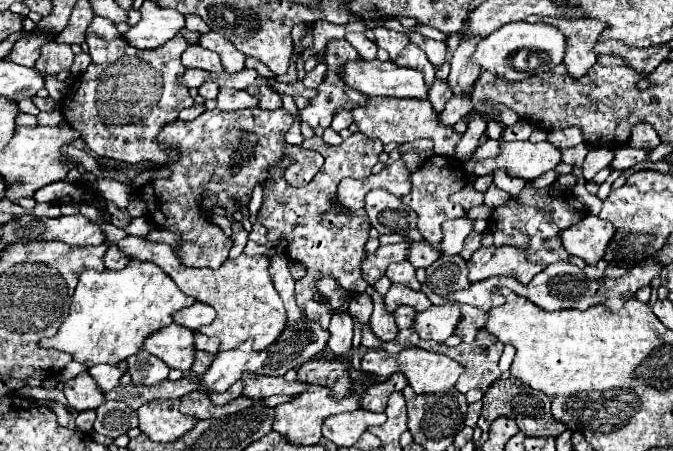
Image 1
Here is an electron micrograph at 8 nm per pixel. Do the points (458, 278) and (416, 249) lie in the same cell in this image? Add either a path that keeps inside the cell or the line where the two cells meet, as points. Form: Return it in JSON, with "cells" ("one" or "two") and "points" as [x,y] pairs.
{"cells":"two","points":[[426,270],[428,267],[430,267],[430,265],[433,265],[438,259],[440,259],[440,257],[443,254]]}

